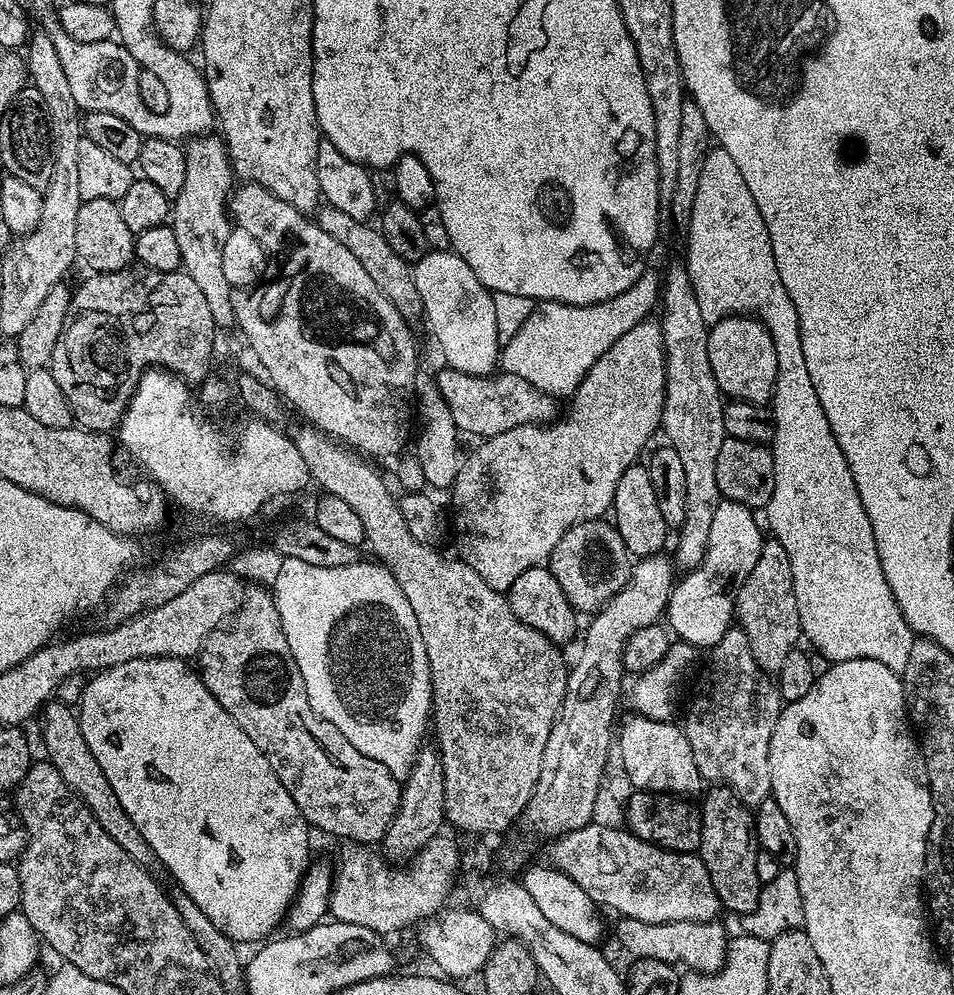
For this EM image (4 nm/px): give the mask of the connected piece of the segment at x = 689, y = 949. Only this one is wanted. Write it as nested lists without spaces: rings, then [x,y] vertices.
[[[620,918],[615,922],[617,923],[616,940],[629,952],[629,957],[637,960],[658,958],[667,964],[701,974],[714,973],[724,964],[724,955],[728,949],[730,936],[729,933],[724,933],[724,928],[720,925],[720,922],[647,924],[646,922],[638,922],[627,918]]]

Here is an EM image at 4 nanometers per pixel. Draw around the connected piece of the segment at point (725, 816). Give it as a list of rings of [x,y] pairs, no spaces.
[[[726,786],[709,788],[712,789],[708,793],[703,793],[704,805],[698,808],[702,830],[698,855],[710,874],[721,909],[725,913],[736,912],[737,917],[745,916],[758,904],[762,887],[756,865],[758,845],[754,835],[754,816]]]

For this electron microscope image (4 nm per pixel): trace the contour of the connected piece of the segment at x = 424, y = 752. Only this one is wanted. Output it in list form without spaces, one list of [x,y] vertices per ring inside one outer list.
[[[424,746],[417,752],[412,769],[408,771],[408,778],[403,781],[398,810],[394,814],[390,826],[382,834],[382,840],[388,847],[387,855],[396,862],[404,862],[415,857],[416,853],[426,846],[430,839],[441,835],[443,828],[440,827],[445,827],[445,824],[444,779],[440,766],[440,754],[435,747]]]

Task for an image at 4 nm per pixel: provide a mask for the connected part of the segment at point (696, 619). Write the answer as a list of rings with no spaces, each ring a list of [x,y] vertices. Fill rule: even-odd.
[[[721,499],[714,510],[714,518],[710,521],[710,538],[706,541],[706,554],[698,567],[691,569],[680,584],[673,587],[668,595],[668,607],[666,609],[666,624],[671,635],[677,641],[692,644],[697,650],[711,650],[718,642],[722,642],[722,634],[734,624],[734,605],[736,602],[737,587],[754,570],[754,566],[760,561],[764,553],[765,533],[762,524],[755,520],[753,509],[742,506],[733,500]]]

